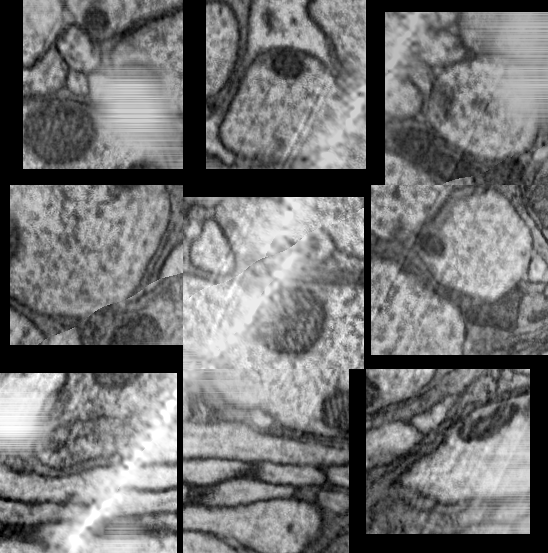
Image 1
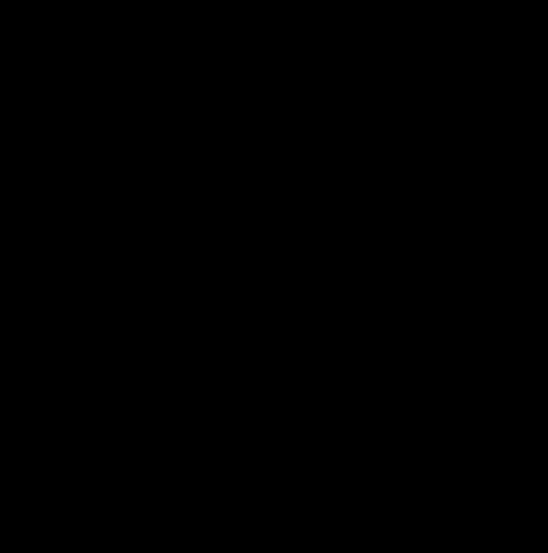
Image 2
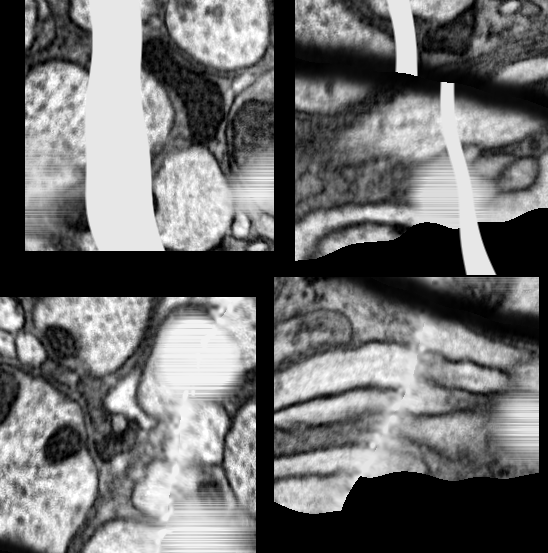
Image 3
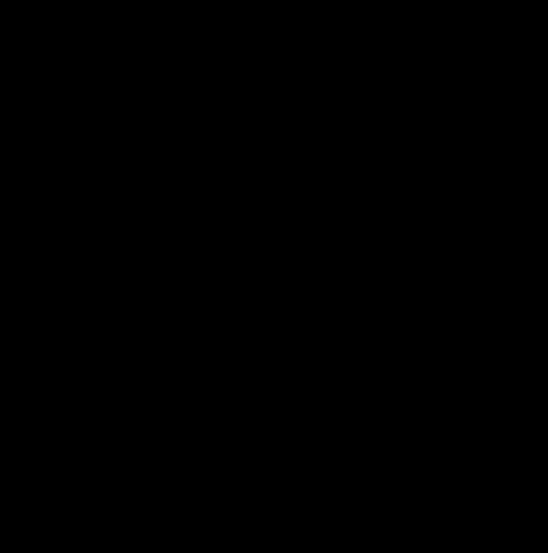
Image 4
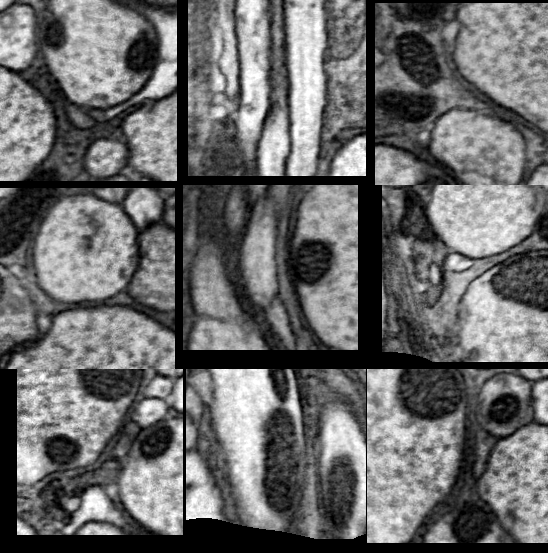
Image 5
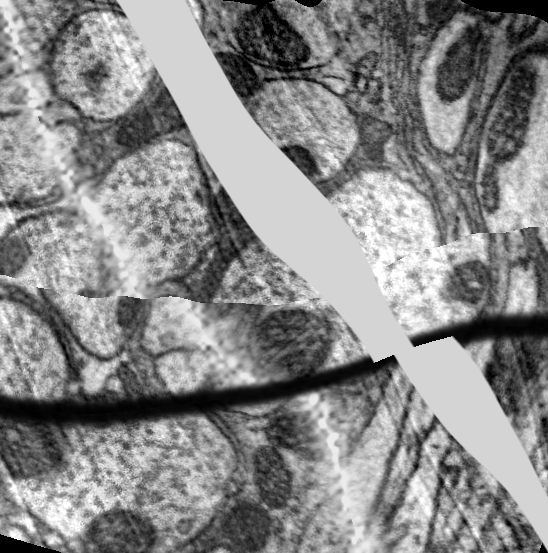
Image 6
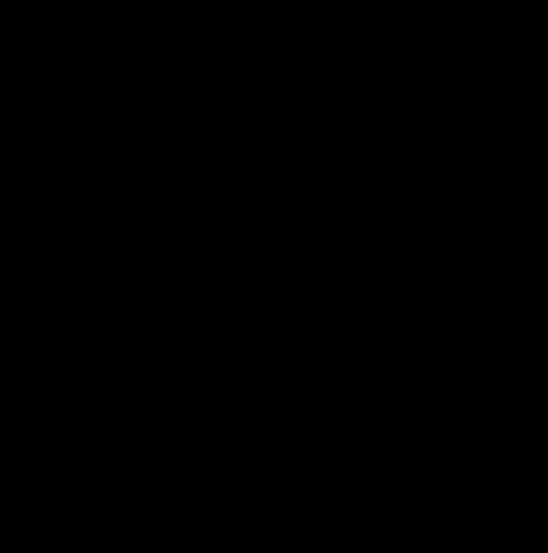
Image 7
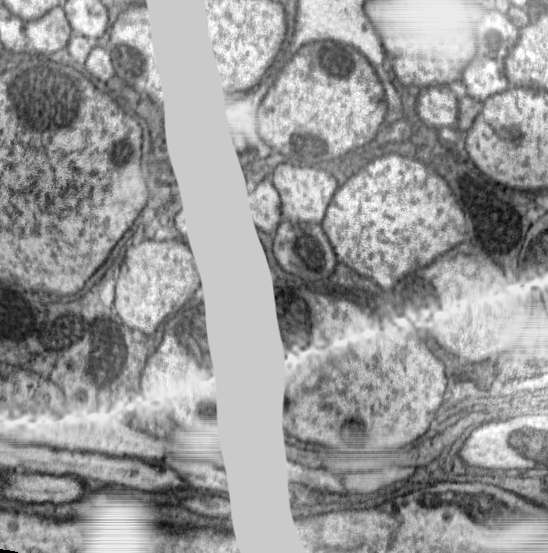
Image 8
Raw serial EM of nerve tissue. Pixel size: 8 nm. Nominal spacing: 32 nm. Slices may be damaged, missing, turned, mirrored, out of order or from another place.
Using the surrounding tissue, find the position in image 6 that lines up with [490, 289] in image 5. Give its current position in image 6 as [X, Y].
[311, 48]

